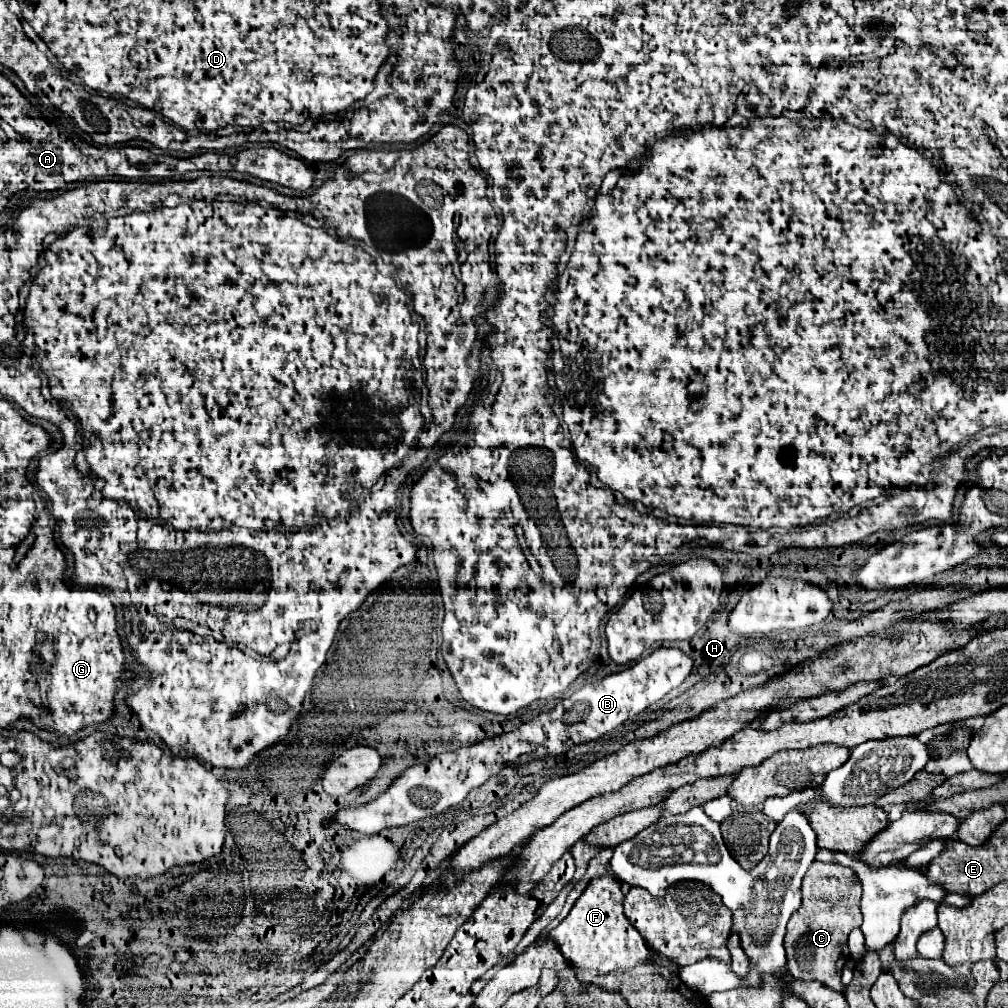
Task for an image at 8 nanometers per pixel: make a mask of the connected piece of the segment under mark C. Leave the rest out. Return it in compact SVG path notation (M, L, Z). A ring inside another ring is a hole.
M811 863L803 877L803 903L791 915L785 933L787 969L793 979L819 981L835 991L843 991L841 971L849 959L847 937L863 921L859 899L861 883L853 883L853 869L839 863Z

